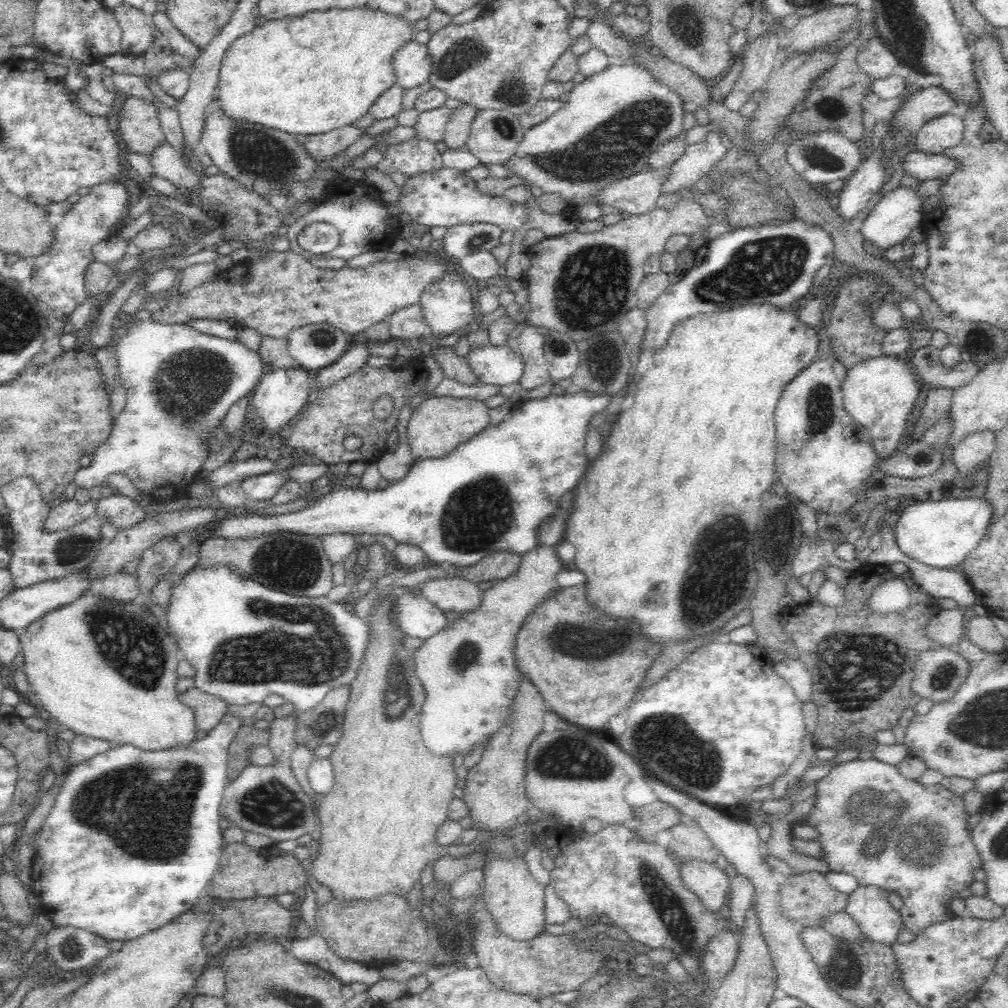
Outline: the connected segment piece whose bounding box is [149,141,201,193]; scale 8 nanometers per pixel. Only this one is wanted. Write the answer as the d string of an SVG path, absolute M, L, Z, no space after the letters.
M167 141L162 142L149 160L154 167L155 174L165 178L177 187L186 188L191 193L199 186L201 176L194 169L187 167L180 153L176 151Z

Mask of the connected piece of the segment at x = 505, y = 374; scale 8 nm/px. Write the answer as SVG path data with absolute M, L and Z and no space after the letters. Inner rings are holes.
M508 345L500 347L482 346L470 350L465 357L468 366L474 371L481 384L518 384L523 373L523 362L520 355L512 352Z

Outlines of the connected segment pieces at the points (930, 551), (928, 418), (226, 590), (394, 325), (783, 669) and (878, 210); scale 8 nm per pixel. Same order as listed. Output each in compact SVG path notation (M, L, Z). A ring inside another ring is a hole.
M983 496L916 502L916 504L908 506L900 516L891 518L891 525L896 544L900 546L900 551L904 555L922 564L928 564L932 568L958 569L987 534L992 511L993 506Z
M931 387L926 396L926 404L922 408L920 420L914 426L914 434L910 436L912 440L920 440L921 436L932 428L942 416L945 416L951 407L953 389L942 387Z
M196 564L190 572L178 580L170 597L166 619L168 621L167 630L173 636L176 646L180 650L181 658L186 659L196 670L193 677L196 689L206 693L206 695L216 696L228 705L236 704L238 706L263 702L267 696L277 694L282 696L284 701L293 704L296 714L302 714L309 708L315 707L330 690L350 685L354 681L356 674L358 674L358 668L362 664L362 658L364 658L368 636L370 636L370 628L366 620L358 618L346 602L335 603L327 596L310 598L309 596L288 595L260 585L258 582L240 575L238 571L224 566L224 564L213 564L213 566L207 568Z
M419 304L401 308L388 317L392 339L413 343L417 338L430 334Z
M788 658L779 662L772 660L772 668L794 690L800 701L811 702L813 681L802 661Z
M896 187L886 193L882 200L870 210L870 214L863 223L858 225L858 229L866 242L886 250L895 244L902 243L903 240L908 240L912 230L920 226L922 216L929 208L933 207L933 204L933 200L920 198L915 189Z

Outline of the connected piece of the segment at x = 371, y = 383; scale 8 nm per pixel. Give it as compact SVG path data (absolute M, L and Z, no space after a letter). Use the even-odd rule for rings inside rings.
M425 356L408 360L401 367L387 365L378 368L365 364L354 374L318 392L316 399L306 406L301 412L301 418L288 431L289 436L284 440L285 446L308 456L316 456L327 465L338 462L376 462L387 452L388 433L397 425L402 407L411 397L423 392L423 386L427 383L428 377L431 377L431 368ZM384 394L392 396L393 411L382 421L374 416L373 402ZM352 434L357 434L362 439L362 446L350 451L344 447L344 438Z

